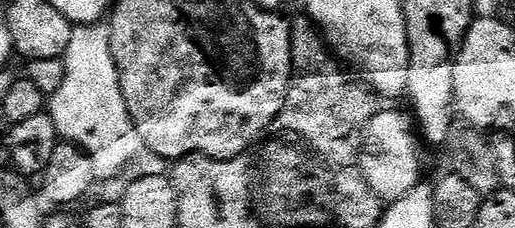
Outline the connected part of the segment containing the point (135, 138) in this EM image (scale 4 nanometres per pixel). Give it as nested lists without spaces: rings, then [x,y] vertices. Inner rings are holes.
[[[109,22],[83,23],[75,26],[65,53],[64,85],[48,99],[48,114],[65,142],[77,144],[94,163],[97,180],[131,180],[159,174],[163,160],[147,148],[128,113],[120,77],[110,44]]]

